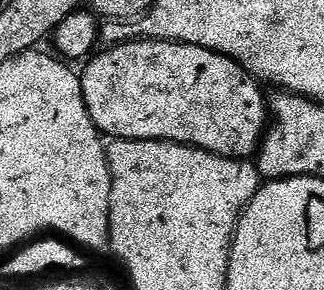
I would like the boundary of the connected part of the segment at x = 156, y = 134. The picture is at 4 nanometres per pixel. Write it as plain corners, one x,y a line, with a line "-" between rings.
132,38
127,42
105,47
103,50
105,52
97,51
83,65
83,67
85,66
84,72
82,68
79,78
82,82
82,94
86,98
86,110
90,110
90,118
94,122
94,126
105,137
118,140
165,140
175,144
189,144
191,148
201,148
231,160
246,160
257,155
260,142
264,139
265,131
270,123
270,104
266,96
264,100
264,92
260,89
263,88
261,81
250,75
237,60
232,60
220,52
212,52
202,46
176,44
173,40
149,40
147,38

